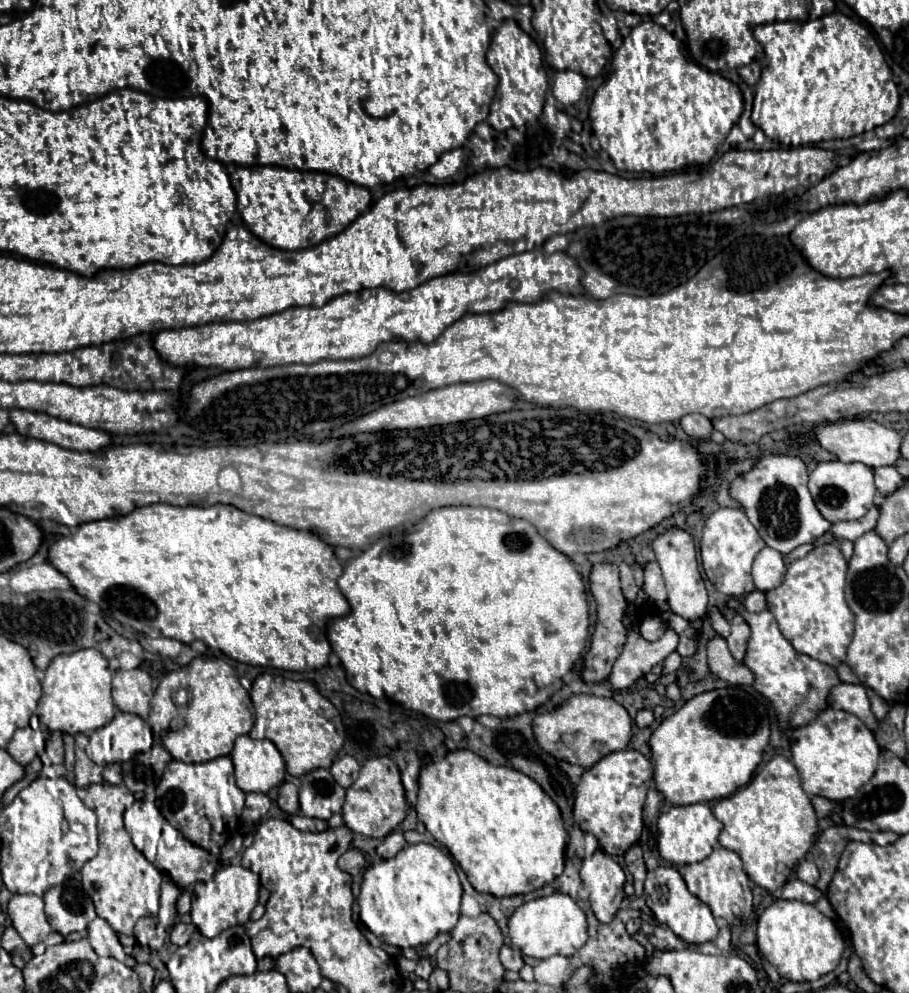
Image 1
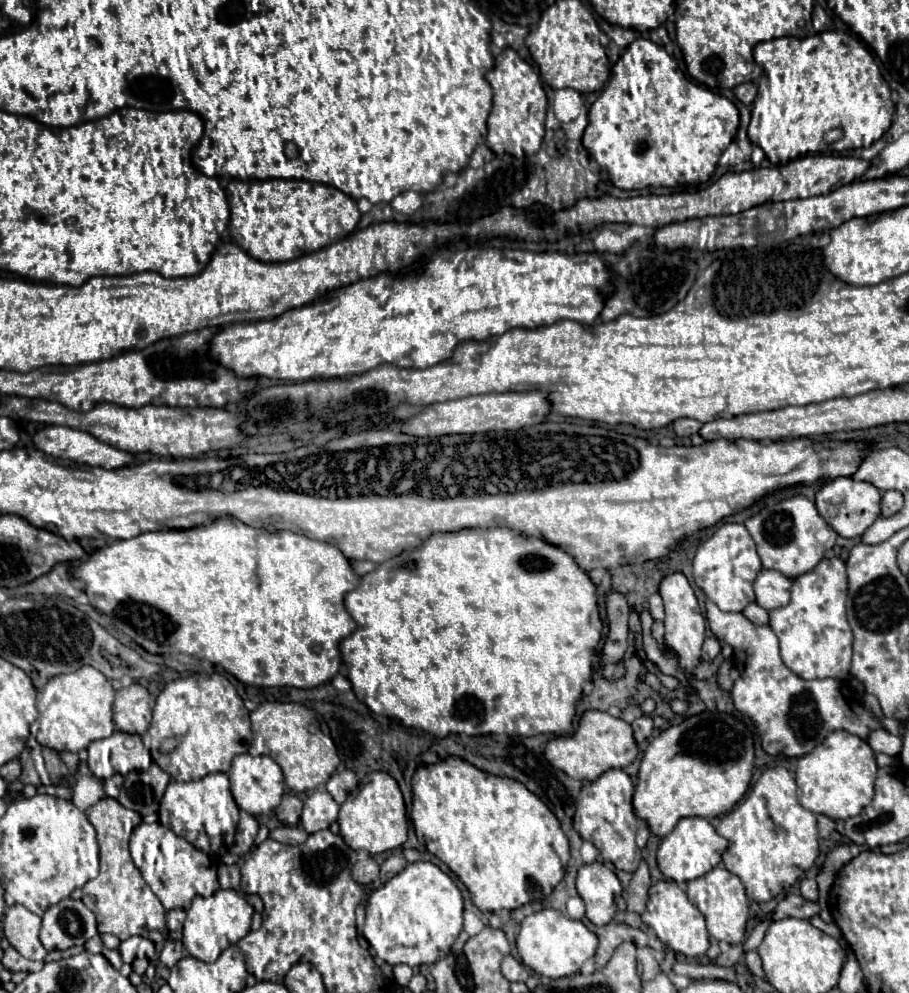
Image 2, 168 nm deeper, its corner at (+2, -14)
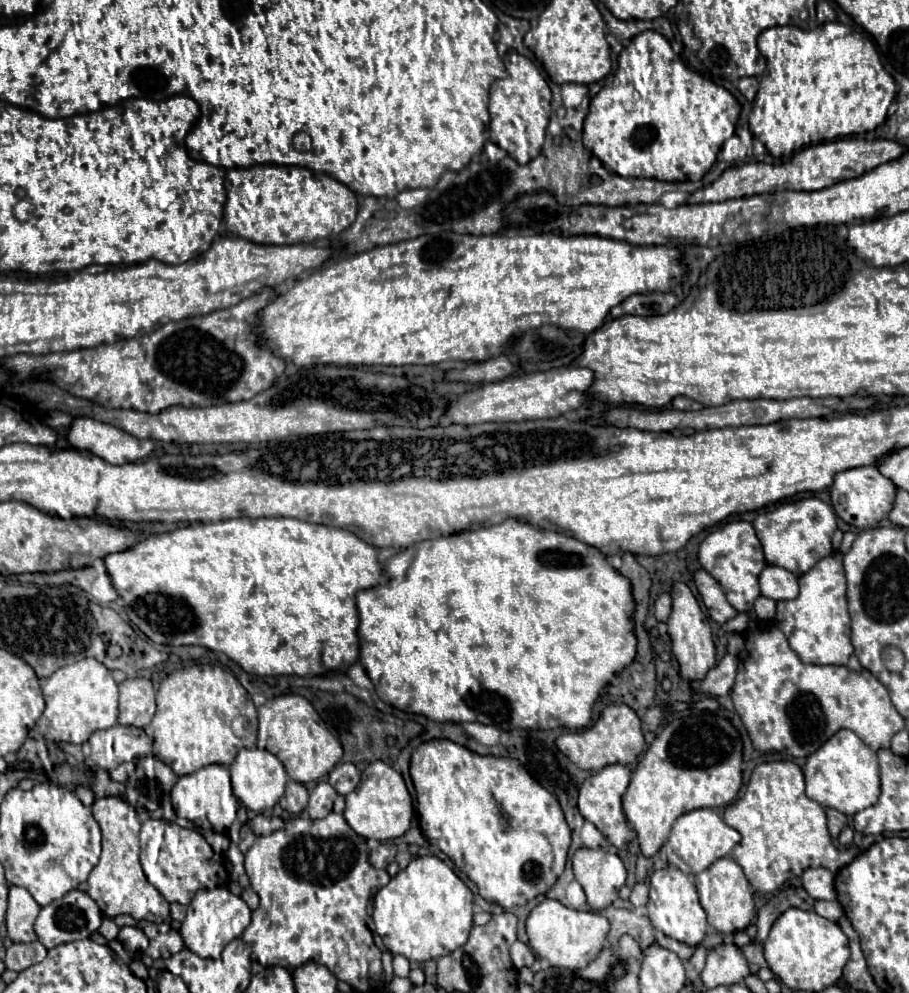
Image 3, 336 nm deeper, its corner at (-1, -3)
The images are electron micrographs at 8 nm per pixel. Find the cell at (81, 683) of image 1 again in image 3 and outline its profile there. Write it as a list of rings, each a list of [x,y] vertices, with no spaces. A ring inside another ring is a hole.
[[[81,659],[73,665],[59,667],[43,683],[45,711],[38,719],[39,729],[47,741],[85,743],[91,733],[117,723],[117,683],[111,671],[97,659]]]

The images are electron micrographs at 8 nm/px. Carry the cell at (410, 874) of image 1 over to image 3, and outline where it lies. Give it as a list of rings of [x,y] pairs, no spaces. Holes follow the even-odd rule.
[[[435,855],[427,857],[415,857],[407,869],[399,871],[389,885],[379,889],[373,901],[373,921],[375,929],[383,939],[383,945],[393,955],[403,955],[409,961],[425,963],[429,959],[437,959],[443,955],[449,955],[455,951],[455,947],[461,947],[467,943],[471,927],[473,927],[473,893],[467,889],[467,885]]]

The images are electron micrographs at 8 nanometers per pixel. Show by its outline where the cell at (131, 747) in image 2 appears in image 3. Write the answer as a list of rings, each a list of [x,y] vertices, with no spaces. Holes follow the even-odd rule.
[[[113,725],[103,731],[95,731],[89,737],[91,761],[105,771],[113,771],[125,761],[147,755],[151,751],[149,737],[143,729]]]

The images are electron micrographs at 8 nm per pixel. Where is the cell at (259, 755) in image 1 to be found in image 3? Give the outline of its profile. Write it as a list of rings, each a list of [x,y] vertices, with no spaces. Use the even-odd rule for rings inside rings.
[[[241,749],[239,755],[235,757],[233,765],[229,767],[231,771],[231,785],[233,785],[233,795],[251,811],[265,811],[271,809],[279,803],[279,799],[285,793],[285,785],[289,781],[283,763],[269,753],[267,749]]]

